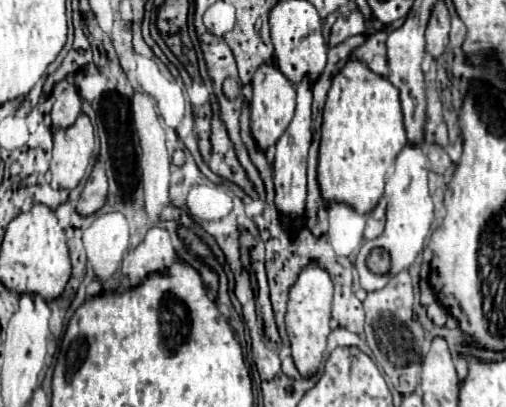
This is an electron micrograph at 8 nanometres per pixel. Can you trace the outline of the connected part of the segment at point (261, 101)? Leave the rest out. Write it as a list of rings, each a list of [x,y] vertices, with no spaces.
[[[273,61],[263,63],[255,71],[251,83],[253,83],[251,135],[255,135],[255,141],[265,151],[269,145],[273,145],[283,135],[283,131],[287,129],[287,125],[293,119],[293,111],[295,111],[295,85],[279,71],[279,67]]]

